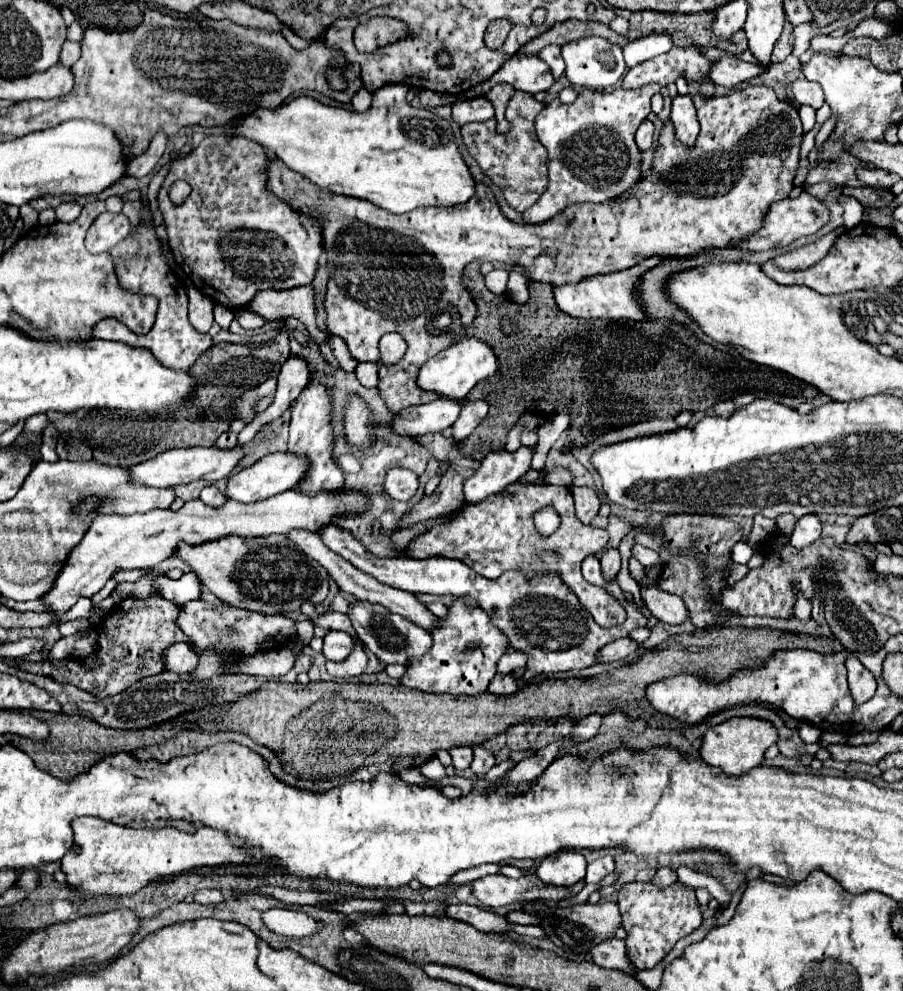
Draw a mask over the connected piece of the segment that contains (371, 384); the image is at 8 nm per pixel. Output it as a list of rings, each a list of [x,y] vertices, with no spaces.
[[[358,364],[356,378],[366,388],[376,388],[378,386],[378,372],[376,372],[374,364]]]

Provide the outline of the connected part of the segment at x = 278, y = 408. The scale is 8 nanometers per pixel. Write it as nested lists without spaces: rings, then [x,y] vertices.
[[[288,358],[280,368],[278,388],[276,388],[272,406],[268,406],[258,415],[256,413],[252,422],[242,428],[242,432],[238,434],[238,445],[249,443],[264,425],[280,418],[292,406],[292,402],[300,396],[302,386],[308,384],[308,378],[310,378],[308,364],[302,358]]]

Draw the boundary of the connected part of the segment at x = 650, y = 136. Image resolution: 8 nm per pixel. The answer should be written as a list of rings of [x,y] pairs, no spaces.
[[[644,120],[644,124],[636,130],[636,146],[640,150],[650,150],[652,144],[656,140],[656,134],[654,134],[654,126],[650,120]]]

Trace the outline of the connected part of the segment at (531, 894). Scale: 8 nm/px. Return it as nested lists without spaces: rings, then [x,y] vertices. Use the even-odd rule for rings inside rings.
[[[502,874],[484,876],[472,882],[474,896],[488,908],[516,904],[516,902],[530,902],[530,900],[552,900],[560,902],[568,898],[570,890],[560,886],[546,886],[540,882],[538,876],[528,874],[518,880],[506,878]]]

